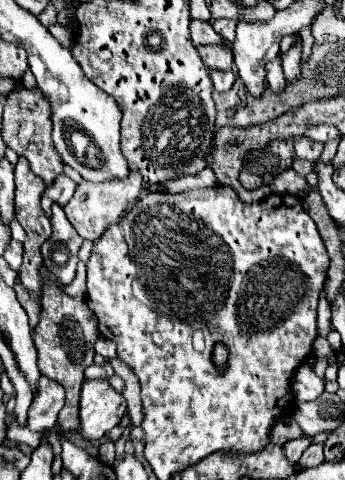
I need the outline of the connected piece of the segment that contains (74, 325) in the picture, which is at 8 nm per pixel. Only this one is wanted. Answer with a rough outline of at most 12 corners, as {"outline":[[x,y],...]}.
{"outline":[[44,279],[32,331],[42,375],[66,389],[58,415],[78,429],[80,387],[98,339],[86,301]]}

